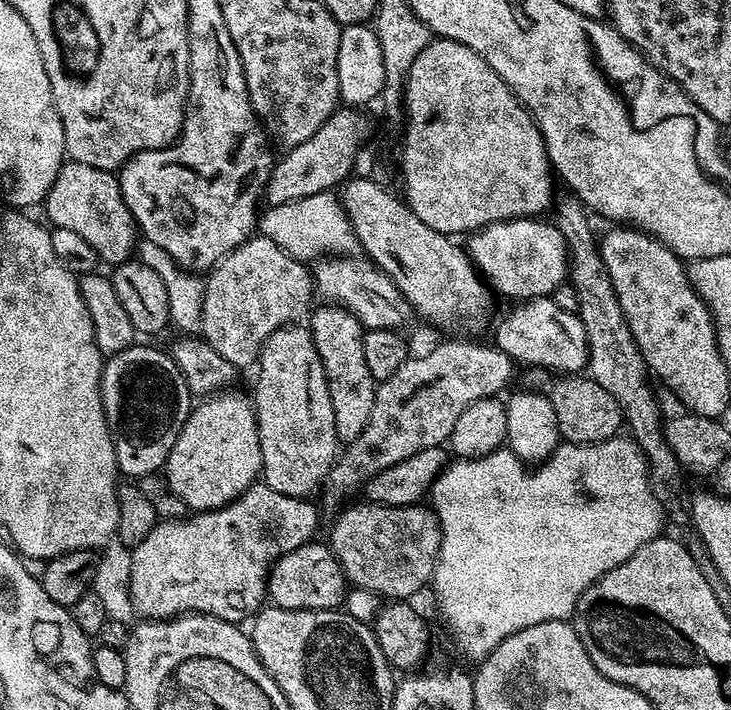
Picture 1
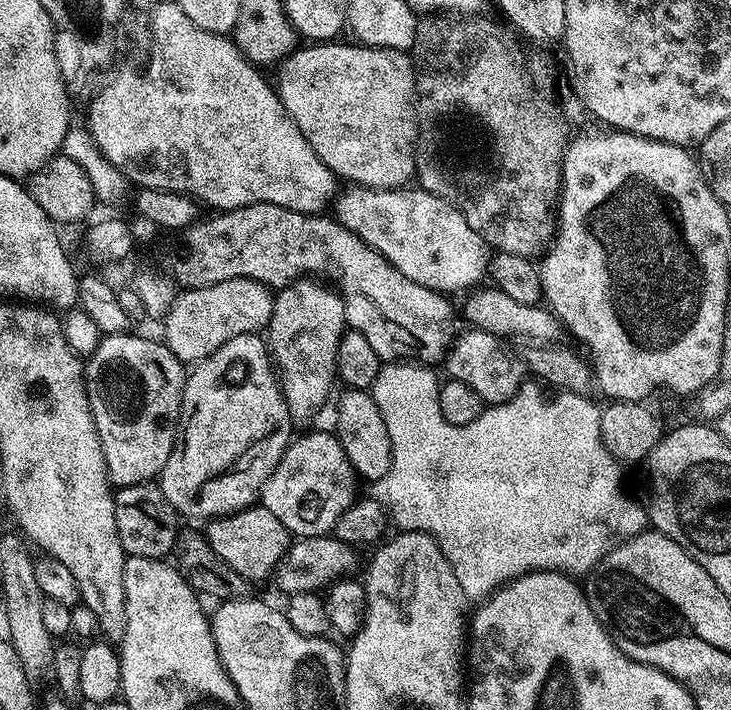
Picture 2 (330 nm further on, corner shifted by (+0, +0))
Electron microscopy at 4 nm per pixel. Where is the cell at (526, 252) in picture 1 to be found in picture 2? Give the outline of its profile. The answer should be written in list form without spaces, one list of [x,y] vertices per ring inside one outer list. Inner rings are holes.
[[[348,186],[345,188],[348,189],[345,192],[343,189],[334,200],[335,219],[343,228],[362,238],[366,246],[378,250],[378,254],[382,254],[395,268],[402,270],[406,278],[427,288],[435,288],[441,294],[460,291],[463,293],[465,290],[475,289],[483,281],[480,279],[485,279],[490,249],[477,232],[470,230],[470,222],[462,218],[462,214],[450,201],[425,192],[419,186],[403,188]]]

